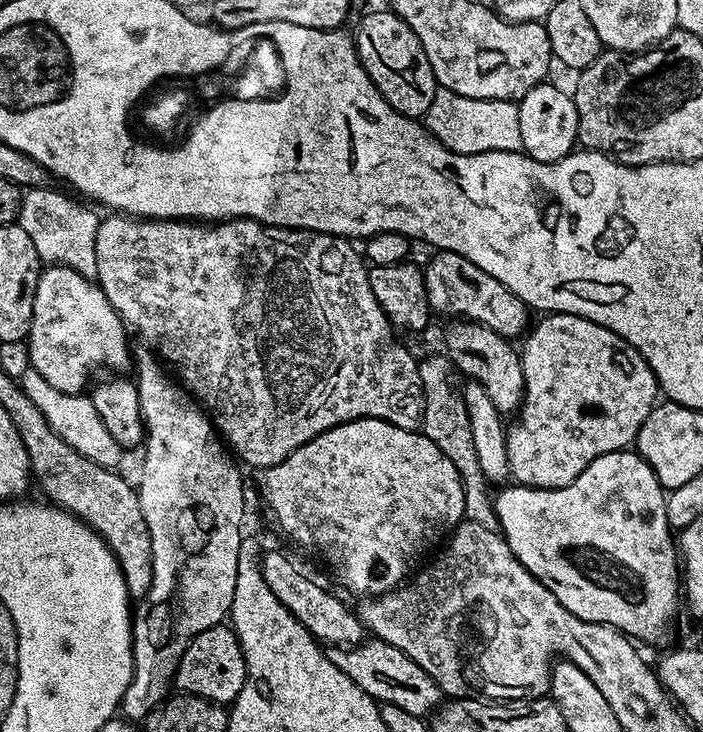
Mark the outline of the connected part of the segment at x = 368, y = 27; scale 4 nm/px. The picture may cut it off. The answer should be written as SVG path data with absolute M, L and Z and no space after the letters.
M391 10L368 12L360 20L354 31L356 53L360 55L362 66L376 89L383 94L386 102L403 116L424 118L428 116L430 102L436 100L438 85L436 75L422 50L422 42L406 26L401 16Z

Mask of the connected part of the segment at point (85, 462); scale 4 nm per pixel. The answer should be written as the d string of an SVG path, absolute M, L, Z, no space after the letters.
M56 432L42 437L42 442L32 444L28 452L30 472L44 487L49 501L80 517L92 525L100 536L108 541L108 546L124 572L124 581L129 593L143 594L152 581L152 543L146 518L142 514L140 493L132 488L116 472L111 472L103 463L83 456L77 448L72 448Z

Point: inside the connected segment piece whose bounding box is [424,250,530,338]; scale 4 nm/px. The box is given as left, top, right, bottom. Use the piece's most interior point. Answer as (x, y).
(453, 284)

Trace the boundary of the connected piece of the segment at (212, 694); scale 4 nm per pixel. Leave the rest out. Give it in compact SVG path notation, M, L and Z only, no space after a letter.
M213 626L202 630L202 634L198 634L190 646L186 646L186 654L182 654L176 671L175 683L178 688L180 684L179 691L184 694L205 696L217 702L232 702L247 679L248 664L244 661L244 650L235 631L228 626Z

